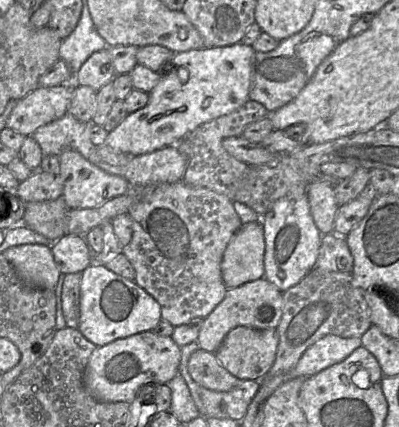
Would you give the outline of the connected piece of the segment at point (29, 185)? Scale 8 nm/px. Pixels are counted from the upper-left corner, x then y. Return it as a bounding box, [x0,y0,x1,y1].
[18,171,63,203]

